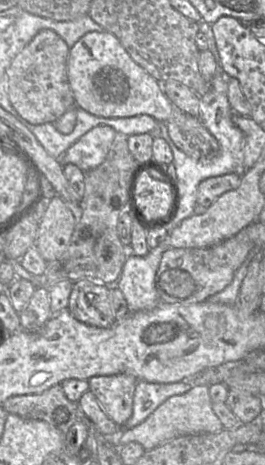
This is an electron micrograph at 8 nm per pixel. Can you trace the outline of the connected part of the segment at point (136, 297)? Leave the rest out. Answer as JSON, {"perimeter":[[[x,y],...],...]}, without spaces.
{"perimeter":[[[166,238],[147,255],[127,258],[116,285],[126,299],[129,313],[150,310],[160,303],[154,278],[162,255],[169,248]]]}

